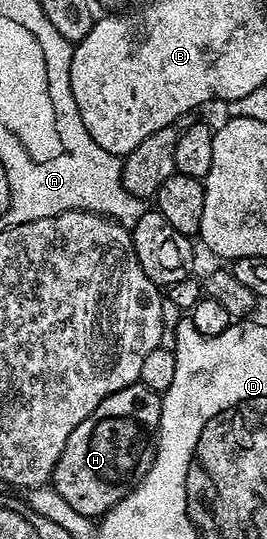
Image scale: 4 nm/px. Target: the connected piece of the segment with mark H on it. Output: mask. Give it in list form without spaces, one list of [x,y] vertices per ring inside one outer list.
[[[134,384],[114,391],[89,417],[82,419],[52,472],[51,486],[82,515],[99,519],[132,492],[134,482],[150,471],[156,454],[156,435],[160,432],[162,397],[150,387]]]

